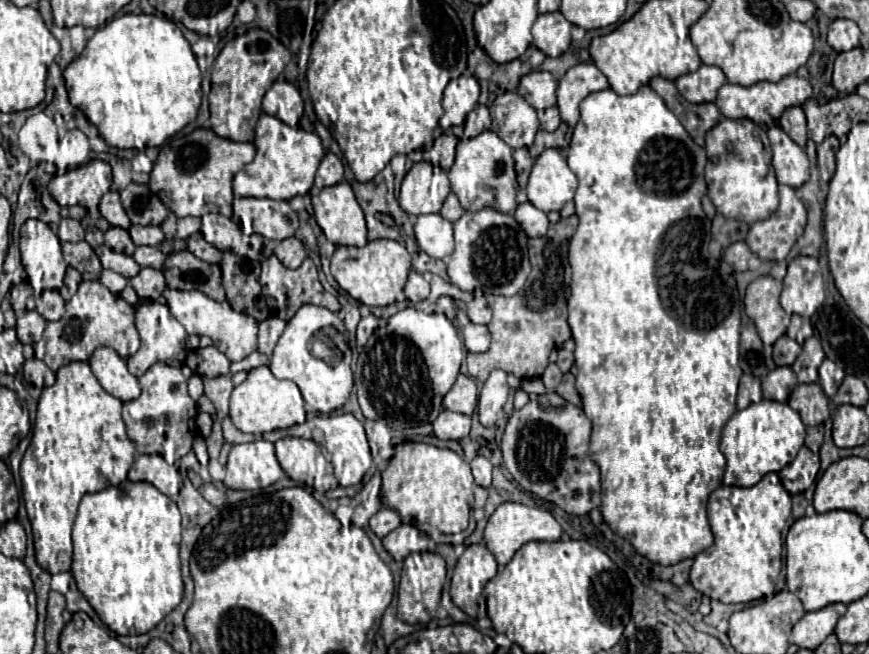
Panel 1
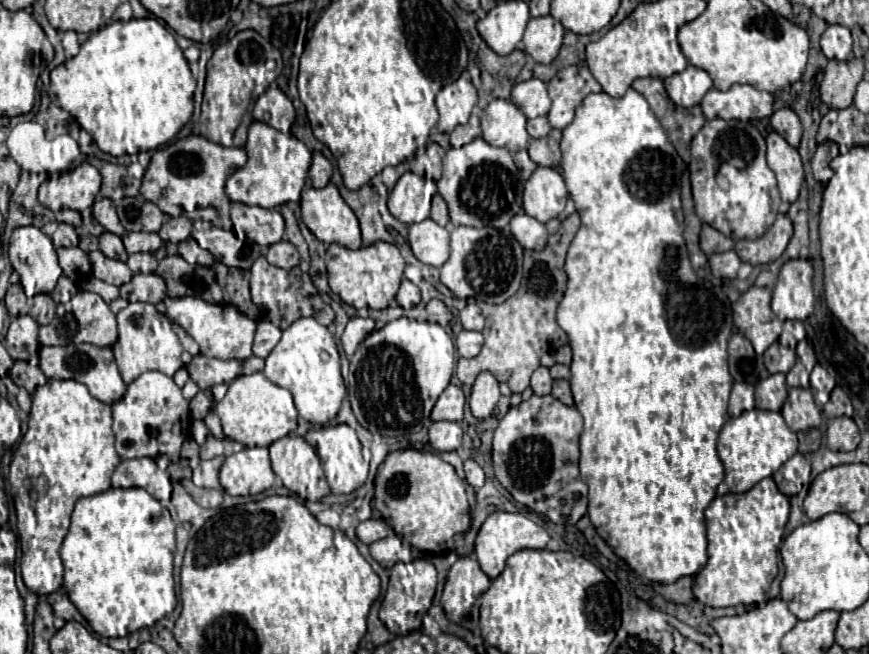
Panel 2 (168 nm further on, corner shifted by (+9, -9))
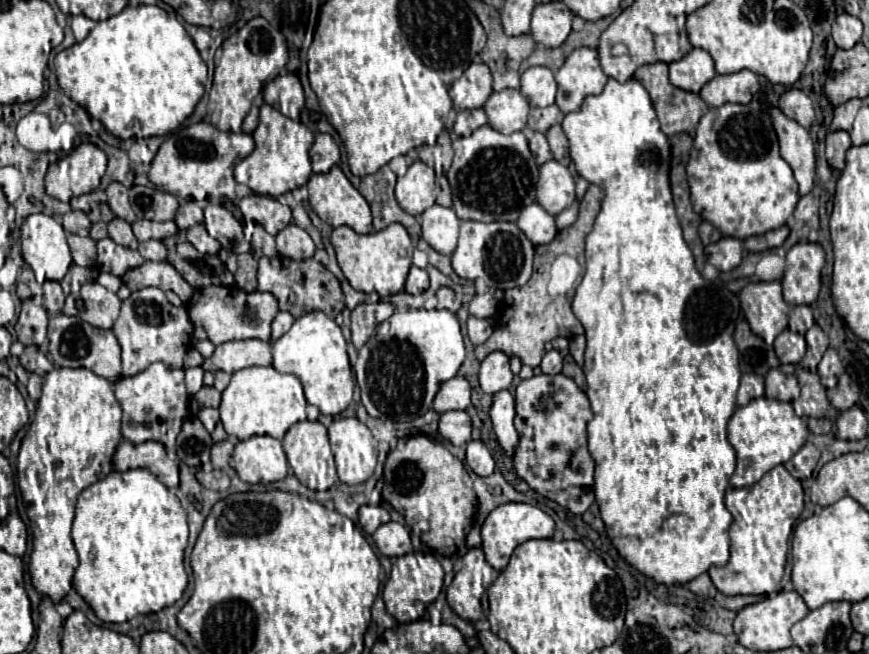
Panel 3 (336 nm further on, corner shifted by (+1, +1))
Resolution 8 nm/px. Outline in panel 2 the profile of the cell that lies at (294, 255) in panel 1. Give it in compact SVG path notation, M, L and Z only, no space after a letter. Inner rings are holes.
M286 239L278 241L278 245L270 245L266 251L266 259L270 261L270 265L282 267L282 269L292 269L300 263L298 249Z

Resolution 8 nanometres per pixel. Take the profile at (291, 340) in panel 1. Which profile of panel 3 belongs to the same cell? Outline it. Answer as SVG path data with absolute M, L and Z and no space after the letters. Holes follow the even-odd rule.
M310 311L298 317L290 331L284 333L278 341L274 341L272 355L274 355L272 367L278 373L296 375L304 387L306 401L310 405L316 405L320 413L338 415L350 405L354 377L346 353L346 339L336 321L324 315L322 311Z

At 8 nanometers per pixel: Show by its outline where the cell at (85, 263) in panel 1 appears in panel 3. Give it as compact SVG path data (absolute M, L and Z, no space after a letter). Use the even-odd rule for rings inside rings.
M68 235L68 245L72 251L72 259L76 265L92 267L96 265L96 241L90 237Z

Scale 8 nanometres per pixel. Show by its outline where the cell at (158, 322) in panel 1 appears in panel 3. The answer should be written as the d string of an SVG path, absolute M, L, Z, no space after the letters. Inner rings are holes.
M156 287L134 291L128 299L124 299L120 317L116 319L112 331L122 347L122 377L136 375L156 361L162 361L168 367L182 367L182 359L194 343L194 325L188 311L184 307L174 307Z

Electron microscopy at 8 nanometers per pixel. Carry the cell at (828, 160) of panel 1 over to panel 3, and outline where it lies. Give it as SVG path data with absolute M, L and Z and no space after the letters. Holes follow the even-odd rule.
M830 131L826 135L826 159L834 169L844 169L844 153L850 147L850 135L846 131Z

